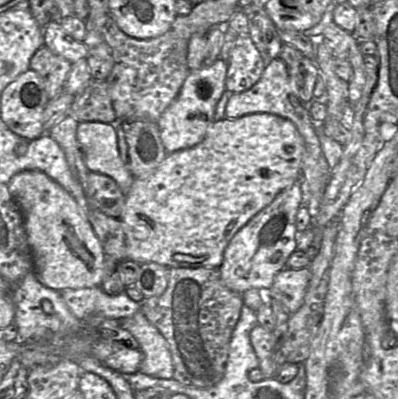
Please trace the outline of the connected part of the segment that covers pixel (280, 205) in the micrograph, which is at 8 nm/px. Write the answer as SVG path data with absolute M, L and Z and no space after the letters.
M300 181L281 191L274 200L253 216L231 239L224 251L223 262L219 267L221 279L230 290L242 294L249 289L267 292L276 274L286 267L289 256L296 250L296 214L302 205Z

